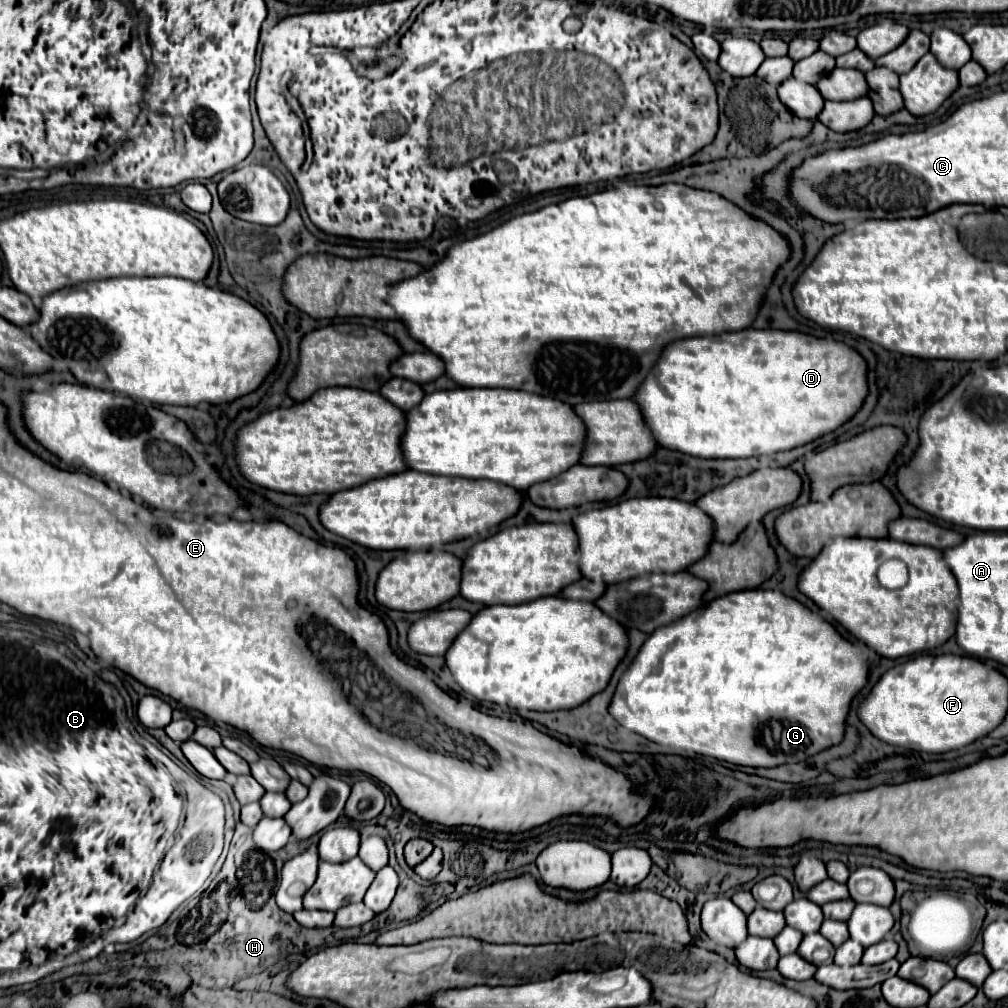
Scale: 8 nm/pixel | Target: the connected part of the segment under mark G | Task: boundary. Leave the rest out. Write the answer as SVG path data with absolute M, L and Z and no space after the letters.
M748 589L740 593L730 593L726 597L714 599L712 603L702 605L700 609L692 611L690 615L678 619L672 625L656 629L646 643L642 645L640 653L624 673L624 677L618 683L618 689L610 703L610 715L626 729L644 735L646 739L672 747L672 749L684 749L694 751L698 755L714 757L720 761L728 761L734 765L744 767L778 767L784 763L800 763L806 761L812 755L818 755L820 751L834 747L842 743L844 731L846 731L846 717L850 711L850 703L864 689L868 681L868 657L862 647L852 645L848 639L844 639L836 627L822 619L818 613L814 613L804 603L786 597L782 591L772 589Z

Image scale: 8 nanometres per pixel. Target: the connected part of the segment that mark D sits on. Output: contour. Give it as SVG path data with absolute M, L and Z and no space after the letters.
M746 329L746 331L734 331L734 333L720 333L720 335L708 335L708 337L690 337L670 343L664 349L662 359L656 363L656 369L652 369L652 377L644 383L644 389L640 389L640 397L634 397L636 403L642 409L644 421L648 423L650 431L654 433L656 441L666 449L678 449L682 453L694 455L694 457L706 457L706 459L740 459L740 457L760 457L760 455L772 455L778 451L788 451L806 443L812 443L814 439L836 431L840 425L850 421L862 407L864 399L868 395L868 367L862 355L848 347L842 341L834 339L818 339L800 331L778 331L778 329Z

